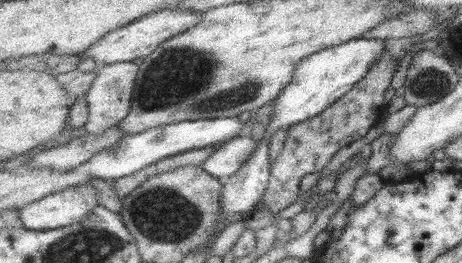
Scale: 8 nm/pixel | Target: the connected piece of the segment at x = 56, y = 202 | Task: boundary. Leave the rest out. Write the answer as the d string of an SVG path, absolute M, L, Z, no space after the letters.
M90 186L71 187L22 208L24 227L33 231L54 230L80 222L99 206L97 191Z

